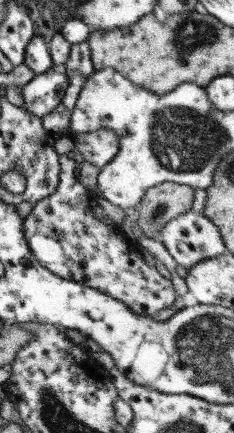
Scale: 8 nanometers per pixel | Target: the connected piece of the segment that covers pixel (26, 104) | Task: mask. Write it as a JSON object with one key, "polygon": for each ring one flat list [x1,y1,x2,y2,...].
{"polygon":[[55,69,32,76,19,86,23,108,37,117,49,116,61,101,67,87,66,75]]}

